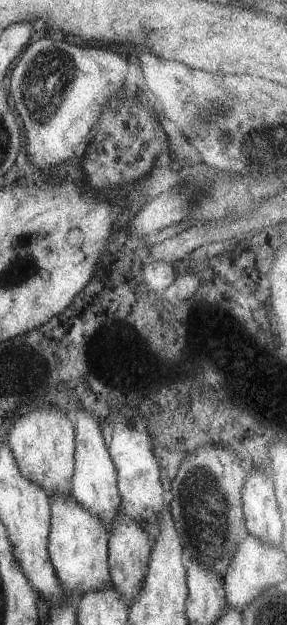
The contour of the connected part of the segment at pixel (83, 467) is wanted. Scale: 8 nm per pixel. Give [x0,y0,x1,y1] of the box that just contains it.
[69,411,120,535]

